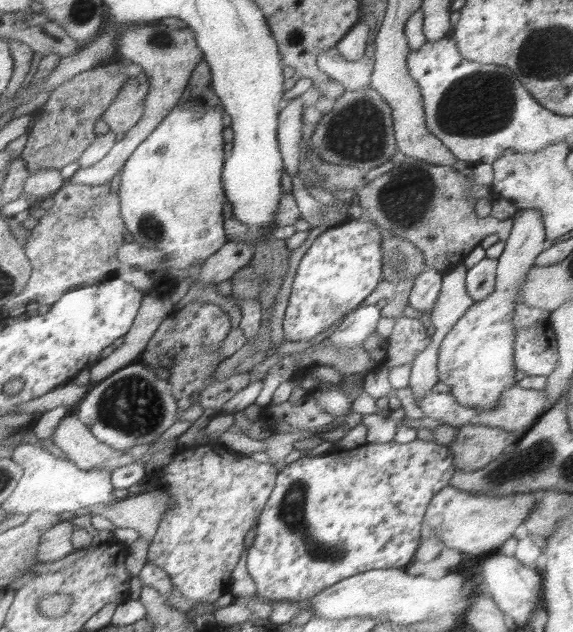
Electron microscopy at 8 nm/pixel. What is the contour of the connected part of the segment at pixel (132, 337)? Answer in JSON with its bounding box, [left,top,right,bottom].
[92,296,176,384]

